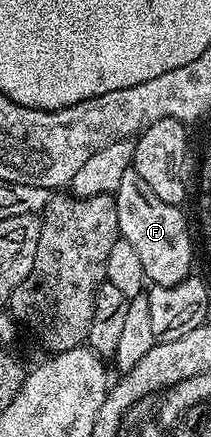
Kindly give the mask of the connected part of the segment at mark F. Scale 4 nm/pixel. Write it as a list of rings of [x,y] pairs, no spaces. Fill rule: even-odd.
[[[132,169],[126,171],[120,177],[120,185],[113,192],[114,204],[116,205],[116,217],[118,218],[118,234],[121,238],[128,240],[132,249],[140,256],[140,265],[144,265],[144,273],[147,280],[153,285],[176,285],[184,281],[190,274],[190,262],[194,259],[194,247],[190,244],[190,227],[186,224],[186,215],[181,206],[160,201],[148,185],[144,185],[144,177]]]

